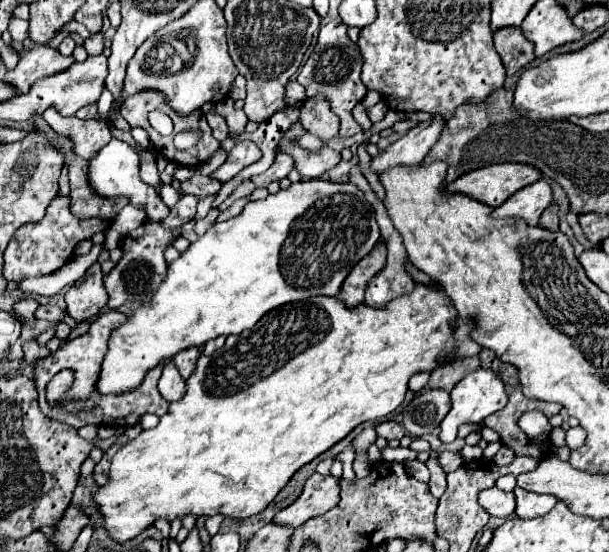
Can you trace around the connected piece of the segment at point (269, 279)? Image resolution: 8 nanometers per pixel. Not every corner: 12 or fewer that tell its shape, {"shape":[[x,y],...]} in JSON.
{"shape":[[353,183],[215,223],[111,331],[101,395],[279,305],[375,247]]}

